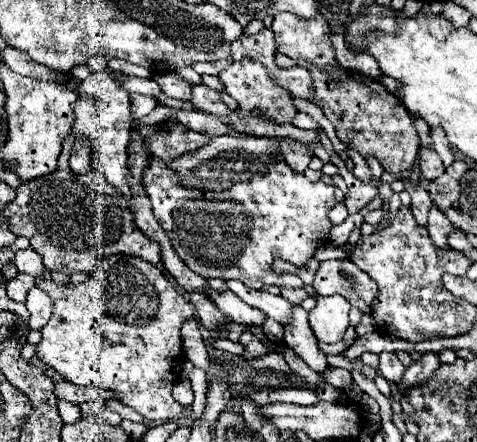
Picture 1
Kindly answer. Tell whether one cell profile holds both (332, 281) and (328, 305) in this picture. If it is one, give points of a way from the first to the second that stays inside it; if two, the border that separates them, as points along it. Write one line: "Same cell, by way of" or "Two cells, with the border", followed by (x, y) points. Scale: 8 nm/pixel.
Two cells, with the border (316, 295), (328, 296), (340, 294), (349, 301), (350, 307)

